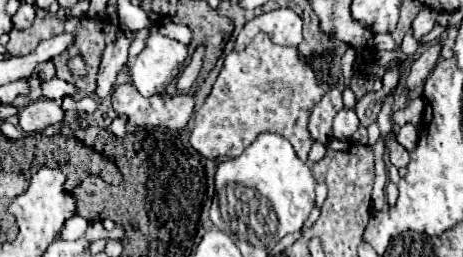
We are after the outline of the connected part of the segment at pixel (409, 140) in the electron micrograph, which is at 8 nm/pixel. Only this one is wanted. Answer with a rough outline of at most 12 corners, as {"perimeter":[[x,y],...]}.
{"perimeter":[[407,123],[397,129],[397,141],[413,151],[417,127]]}

